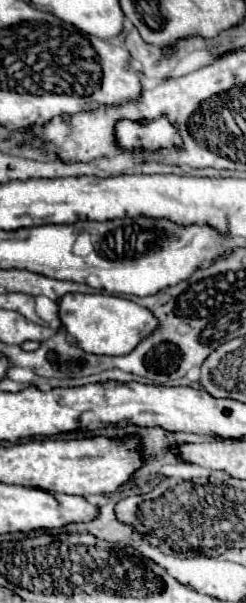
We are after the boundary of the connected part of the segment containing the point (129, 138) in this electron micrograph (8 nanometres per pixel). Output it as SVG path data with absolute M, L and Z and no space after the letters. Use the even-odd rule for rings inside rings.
M165 116L149 124L119 120L115 126L115 138L119 146L125 150L131 150L135 146L141 146L145 150L157 150L157 148L173 148L181 144L179 132Z

